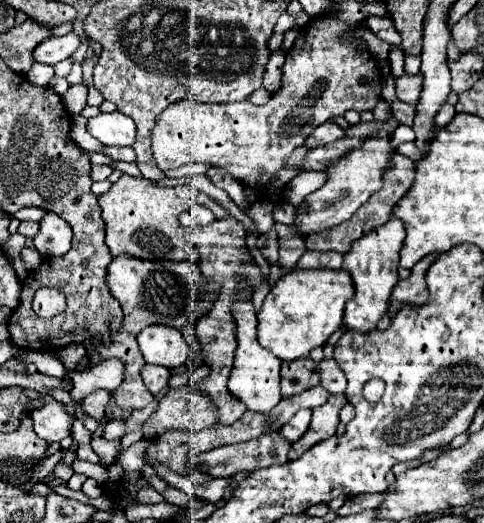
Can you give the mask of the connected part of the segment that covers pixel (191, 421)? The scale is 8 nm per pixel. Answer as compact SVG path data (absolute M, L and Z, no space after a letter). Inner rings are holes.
M182 386L162 396L158 410L142 424L142 434L146 440L152 440L166 430L198 432L204 426L212 426L214 416L216 410L212 410L212 402L204 394L198 396L190 386Z

